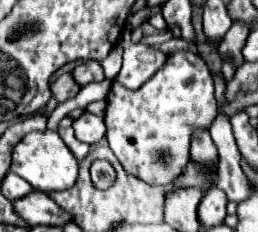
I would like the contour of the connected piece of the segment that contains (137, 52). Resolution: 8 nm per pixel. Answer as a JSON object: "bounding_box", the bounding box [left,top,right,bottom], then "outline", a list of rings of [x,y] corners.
{"bounding_box":[113,28,165,88],"outline":[[[125,28],[118,45],[123,46],[123,68],[113,78],[113,82],[125,84],[125,88],[141,88],[165,62],[165,54],[157,48],[145,44],[133,44],[130,38],[131,29]]]}

